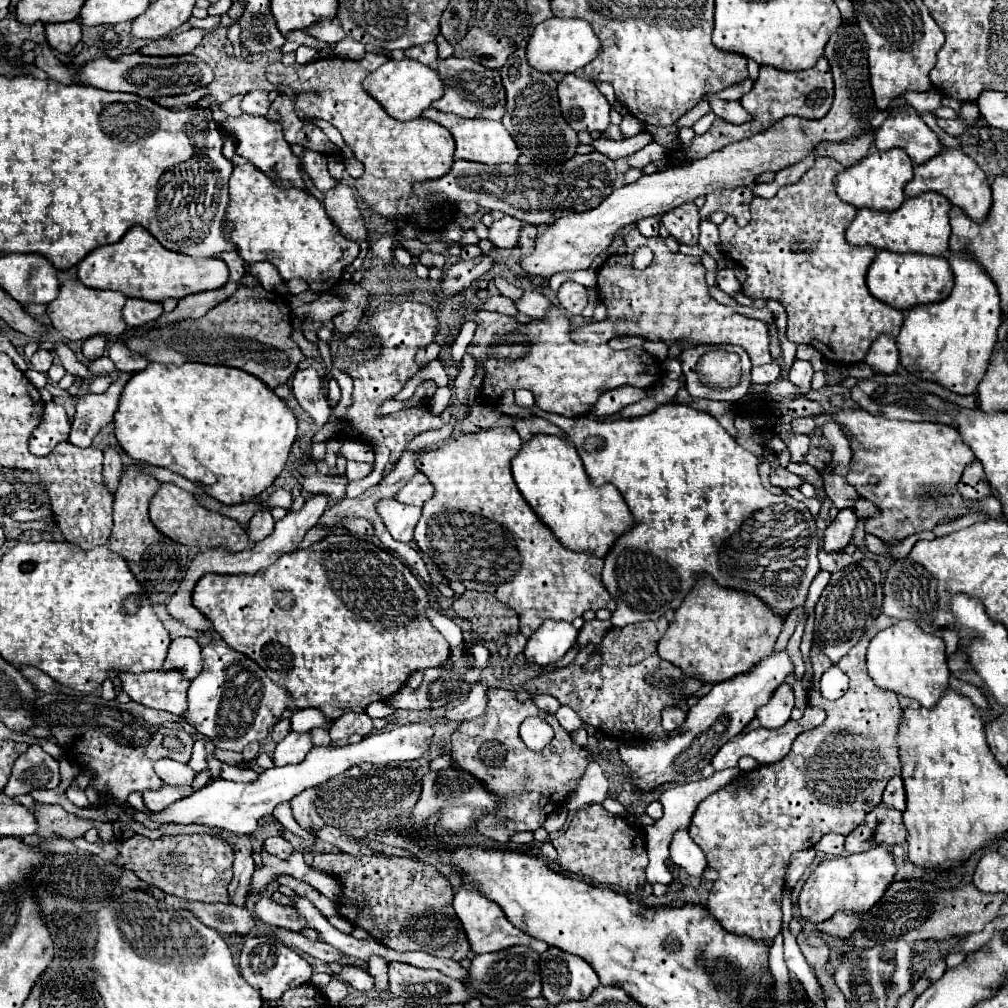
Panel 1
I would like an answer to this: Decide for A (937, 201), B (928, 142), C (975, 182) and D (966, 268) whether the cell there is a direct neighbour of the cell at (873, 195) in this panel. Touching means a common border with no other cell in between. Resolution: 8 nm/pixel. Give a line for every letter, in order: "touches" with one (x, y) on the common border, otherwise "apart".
A: touches (881, 210)
B: touches (898, 148)
C: touches (908, 181)
D: apart

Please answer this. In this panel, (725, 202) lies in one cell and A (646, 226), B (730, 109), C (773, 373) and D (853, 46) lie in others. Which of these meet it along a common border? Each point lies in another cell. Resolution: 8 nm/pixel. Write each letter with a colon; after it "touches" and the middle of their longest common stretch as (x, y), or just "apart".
A: apart
B: apart
C: apart
D: touches (727, 188)

